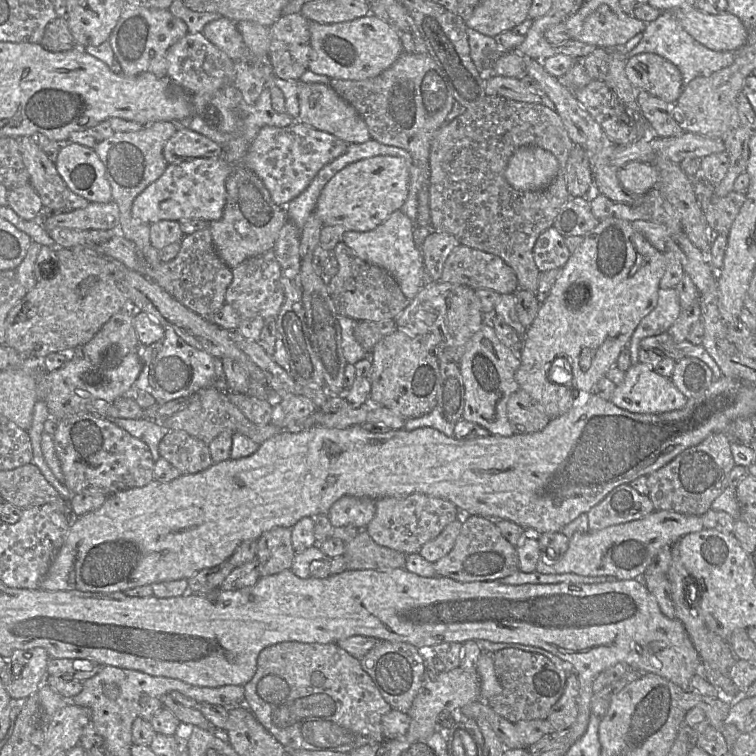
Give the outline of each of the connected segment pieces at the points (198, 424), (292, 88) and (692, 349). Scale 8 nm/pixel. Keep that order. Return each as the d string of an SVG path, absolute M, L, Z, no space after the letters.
M208 387L199 390L187 399L187 405L183 409L164 419L161 423L170 430L185 431L188 435L207 445L222 432L242 434L260 445L271 437L285 431L272 424L257 425L250 422L228 399L227 391Z
M275 74L273 82L284 94L285 113L278 113L272 108L270 87L265 86L257 102L246 106L244 138L251 143L264 126L285 127L297 121L300 107L296 80L285 80Z
M667 332L642 339L640 347L660 350L666 358L671 358L676 361L682 358L697 358L703 361L712 370L714 381L723 377L715 360L701 345L696 346L686 340L677 343Z

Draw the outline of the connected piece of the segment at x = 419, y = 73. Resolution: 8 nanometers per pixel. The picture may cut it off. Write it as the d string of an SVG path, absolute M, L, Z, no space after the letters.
M403 51L388 69L376 77L360 81L333 78L328 85L357 111L372 139L410 153L413 164L422 174L416 222L429 234L433 230L429 208L430 147L455 103L446 77L428 53L409 54Z

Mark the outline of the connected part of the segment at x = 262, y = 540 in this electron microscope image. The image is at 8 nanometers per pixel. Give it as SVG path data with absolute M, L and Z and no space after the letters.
M277 527L258 539L256 560L261 577L291 569L296 555L291 541L291 528Z

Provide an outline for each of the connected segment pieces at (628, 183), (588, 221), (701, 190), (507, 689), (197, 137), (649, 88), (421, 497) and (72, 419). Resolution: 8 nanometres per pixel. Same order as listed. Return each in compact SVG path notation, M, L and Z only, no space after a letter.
M630 162L617 171L624 189L635 195L644 195L658 186L658 171L653 164Z
M584 197L570 198L554 220L555 228L563 237L584 237L599 223L592 213L589 201Z
M703 178L693 179L693 189L709 230L727 236L745 201L745 194L732 191L718 197L714 193L714 186Z
M505 648L492 655L495 673L502 686L501 694L487 701L493 711L513 724L523 720L547 719L563 693L568 674L537 653Z
M176 124L177 132L166 142L163 155L169 164L191 161L196 158L217 158L223 155L223 146L201 135L185 124Z
M641 53L627 59L625 74L631 85L668 103L676 103L684 83L680 70L654 53Z
M425 494L383 497L376 500L375 504L375 515L364 530L378 545L406 555L418 553L425 543L437 537L449 523L461 515L450 501Z
M75 414L58 421L53 435L66 487L75 494L110 496L154 480L155 461L147 444L133 437L113 421L94 414Z

